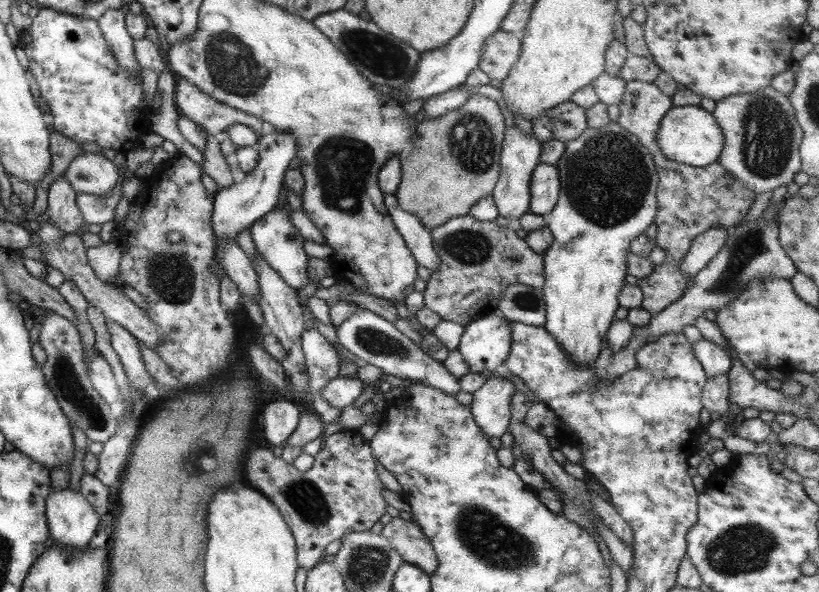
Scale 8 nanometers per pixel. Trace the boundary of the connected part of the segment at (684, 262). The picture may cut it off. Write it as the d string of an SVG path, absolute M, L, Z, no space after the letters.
M711 228L697 234L691 241L687 255L679 261L679 272L687 277L697 274L725 242L729 228Z

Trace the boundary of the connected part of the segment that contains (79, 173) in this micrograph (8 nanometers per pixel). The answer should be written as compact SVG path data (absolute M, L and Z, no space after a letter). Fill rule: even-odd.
M87 151L76 155L62 174L76 194L105 195L125 178L122 171L101 153Z

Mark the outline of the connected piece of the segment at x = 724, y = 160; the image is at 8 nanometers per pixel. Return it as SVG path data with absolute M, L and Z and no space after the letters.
M769 84L753 93L734 94L715 102L710 112L723 133L723 148L716 162L731 173L738 182L752 190L753 196L773 191L777 187L790 184L796 172L800 170L799 144L802 138L801 127L795 121L795 111L788 97L775 91Z

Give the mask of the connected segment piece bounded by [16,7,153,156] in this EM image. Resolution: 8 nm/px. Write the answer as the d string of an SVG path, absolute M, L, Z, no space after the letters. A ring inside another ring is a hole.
M39 8L30 26L18 33L16 46L23 50L28 60L28 70L37 83L39 96L49 110L50 122L55 132L73 142L95 142L99 148L110 148L121 154L132 150L143 150L138 138L150 131L152 110L144 105L145 95L141 76L123 72L109 52L96 20L60 13L49 8Z

